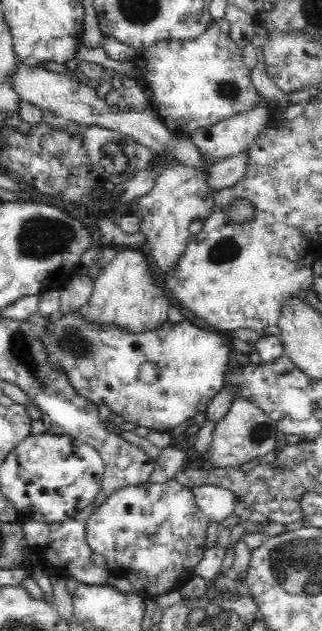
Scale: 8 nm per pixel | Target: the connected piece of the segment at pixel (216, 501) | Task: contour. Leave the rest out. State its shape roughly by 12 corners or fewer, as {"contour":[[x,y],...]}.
{"contour":[[192,487],[200,511],[213,523],[230,519],[236,496],[223,487]]}

